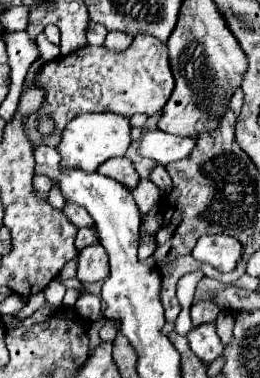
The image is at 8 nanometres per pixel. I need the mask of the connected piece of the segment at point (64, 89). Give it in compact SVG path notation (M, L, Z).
M148 35L134 37L132 45L122 53L110 51L106 47L86 45L84 49L76 49L70 55L58 55L54 61L42 65L42 69L34 79L34 85L44 91L44 103L42 109L38 111L48 113L56 123L54 135L42 137L36 131L38 115L30 113L26 117L24 133L28 141L34 143L34 151L42 145L42 141L46 141L52 149L56 149L62 139L64 127L80 113L114 111L114 113L128 113L128 117L132 117L134 113L154 115L166 105L174 87L166 43Z

